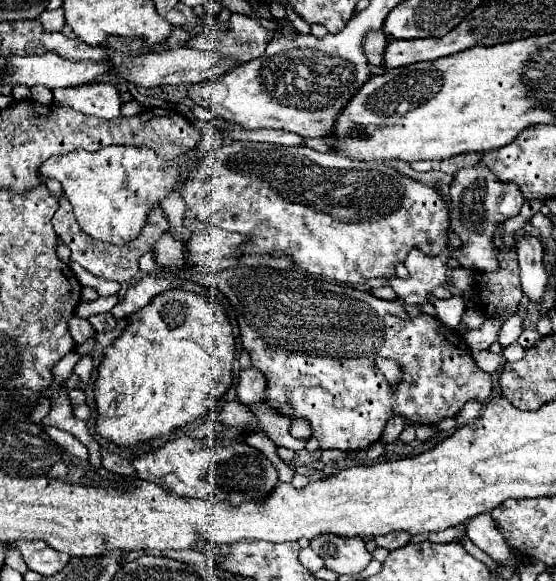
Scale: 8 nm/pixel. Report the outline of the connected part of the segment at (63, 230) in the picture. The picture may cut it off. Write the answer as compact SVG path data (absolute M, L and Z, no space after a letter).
M61 196L59 210L55 212L51 224L53 224L53 228L55 228L57 236L59 236L59 240L71 248L71 260L73 260L73 262L81 264L85 270L89 270L91 274L95 274L95 276L99 276L99 278L117 280L117 282L127 282L127 280L131 280L131 278L137 276L137 272L139 272L139 258L141 258L145 252L153 250L155 242L157 242L157 240L163 236L163 232L167 232L167 228L169 228L169 222L167 222L163 210L157 208L157 210L151 212L151 218L148 218L147 224L133 242L129 242L129 244L125 244L125 246L113 246L113 244L107 244L107 242L97 242L97 240L89 238L89 236L79 228L79 224L77 224L75 218L73 218L73 208L71 208L71 204L69 204L69 200L67 200L65 196Z

